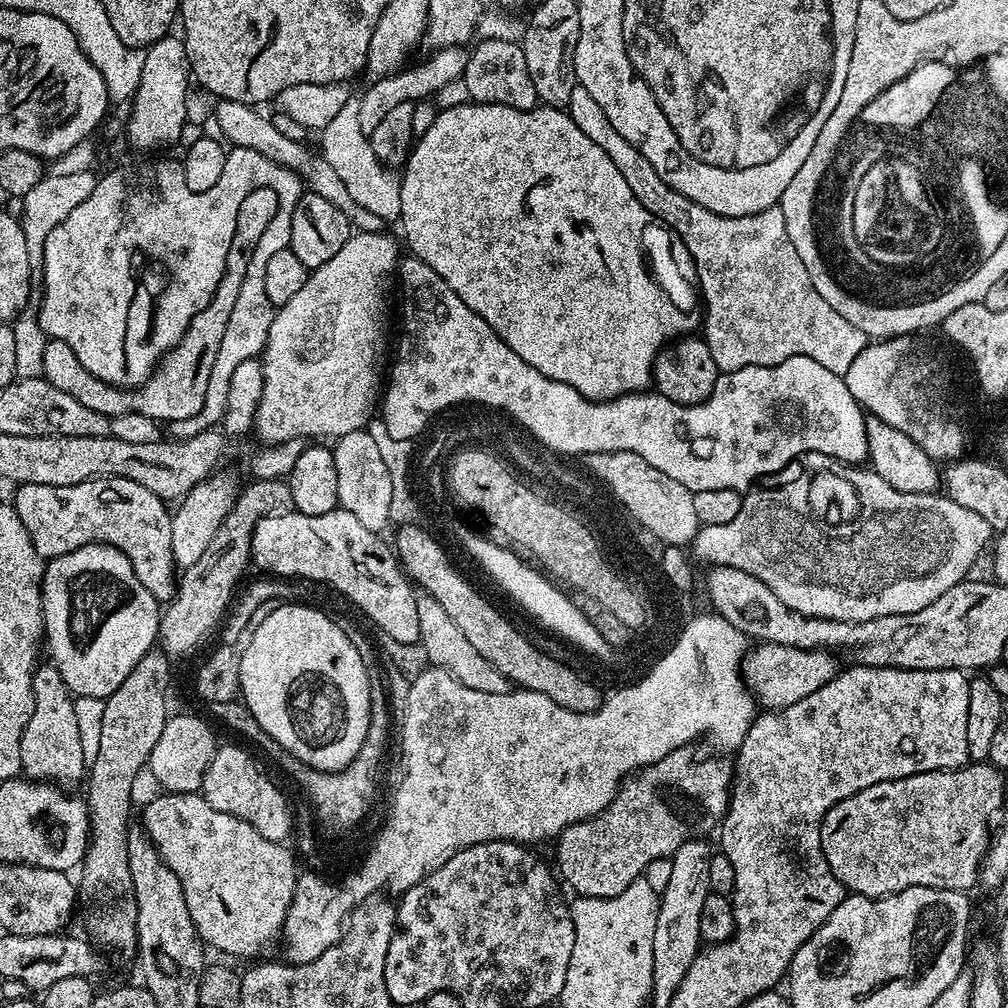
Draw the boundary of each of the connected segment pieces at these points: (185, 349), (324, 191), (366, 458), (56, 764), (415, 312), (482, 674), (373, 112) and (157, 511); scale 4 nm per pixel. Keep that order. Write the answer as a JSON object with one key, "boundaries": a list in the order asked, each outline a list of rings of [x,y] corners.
{"boundaries":[[[[259,188],[246,194],[238,210],[238,226],[234,226],[230,254],[226,254],[226,270],[222,274],[222,282],[218,282],[214,298],[206,310],[193,318],[183,338],[161,359],[156,371],[140,387],[118,388],[115,384],[102,382],[102,378],[96,378],[82,366],[82,362],[78,362],[74,350],[70,350],[66,342],[54,339],[49,339],[44,346],[43,379],[48,380],[50,386],[62,390],[62,394],[78,398],[82,406],[109,418],[122,414],[146,414],[157,422],[169,422],[198,416],[202,410],[200,400],[204,400],[204,380],[208,380],[208,368],[214,368],[214,360],[218,358],[219,346],[225,337],[226,326],[230,323],[230,314],[237,304],[238,290],[245,279],[250,256],[277,212],[278,194],[274,190]]],[[[217,99],[215,103],[216,124],[220,127],[221,132],[219,135],[229,145],[237,148],[258,150],[258,154],[262,154],[266,158],[270,158],[274,162],[289,168],[290,171],[300,177],[301,181],[311,191],[316,192],[322,198],[326,198],[326,202],[334,202],[334,206],[338,206],[338,210],[342,210],[342,214],[346,214],[349,224],[352,225],[356,232],[385,231],[386,222],[377,214],[372,214],[369,210],[360,206],[350,196],[350,191],[346,190],[345,183],[342,182],[342,178],[338,178],[337,171],[333,169],[332,165],[324,160],[322,155],[317,154],[315,151],[312,153],[307,148],[309,146],[307,143],[284,137],[275,128],[274,122],[267,115],[263,116],[260,110],[257,110],[253,105],[244,104],[240,100]]],[[[366,430],[339,437],[332,448],[334,468],[338,470],[339,507],[345,508],[366,530],[377,534],[390,524],[391,480],[377,443]]],[[[51,662],[41,663],[32,676],[34,710],[22,734],[20,767],[30,780],[51,782],[57,786],[72,786],[85,779],[84,736],[80,733],[80,716],[76,713],[77,701],[66,686],[62,674]]],[[[414,255],[401,259],[398,264],[398,284],[399,280],[401,286],[404,287],[404,333],[400,336],[400,345],[397,348],[395,345],[394,359],[390,364],[390,375],[387,377],[386,387],[382,392],[382,408],[384,404],[382,419],[393,438],[405,439],[412,436],[412,432],[416,432],[416,428],[420,428],[420,424],[424,424],[424,416],[428,416],[432,412],[432,408],[446,406],[448,400],[461,400],[463,396],[473,396],[475,400],[492,400],[492,404],[497,404],[503,408],[512,408],[517,425],[524,432],[525,430],[528,431],[538,443],[545,444],[546,447],[553,448],[556,452],[565,452],[568,456],[585,458],[594,452],[633,451],[634,454],[644,458],[650,466],[654,466],[655,470],[660,470],[667,477],[674,478],[675,481],[688,487],[692,492],[734,490],[743,493],[755,485],[752,483],[759,476],[772,476],[775,472],[782,471],[795,456],[800,458],[810,452],[831,456],[833,460],[839,460],[841,464],[849,466],[860,466],[868,460],[868,435],[864,425],[865,409],[861,408],[860,403],[850,394],[844,377],[826,370],[826,366],[814,362],[814,358],[795,356],[794,358],[786,358],[786,362],[778,362],[774,366],[746,366],[742,370],[723,373],[716,380],[710,398],[706,398],[701,404],[670,402],[670,398],[660,395],[655,390],[630,392],[626,396],[617,396],[615,400],[587,400],[585,396],[578,394],[578,390],[574,390],[554,378],[546,378],[546,374],[542,374],[538,370],[534,370],[534,366],[522,362],[522,358],[518,358],[518,354],[514,354],[514,350],[510,350],[510,346],[506,346],[506,342],[502,342],[502,338],[498,338],[498,334],[494,334],[491,326],[482,318],[478,318],[478,314],[474,314],[474,310],[470,310],[470,306],[466,306],[466,302],[462,302],[462,298],[458,298],[458,294],[454,294],[454,290],[450,290],[450,286],[446,286],[443,278],[434,274],[434,270],[430,270],[430,266],[426,266],[426,262],[422,262]]],[[[420,590],[416,592],[416,605],[418,606],[418,641],[419,647],[424,647],[424,652],[428,655],[429,665],[441,668],[450,673],[462,686],[470,686],[470,690],[482,690],[482,694],[502,694],[509,691],[510,682],[495,668],[474,646],[470,646],[470,641],[466,639],[466,634],[458,630],[458,622],[442,610],[438,598],[434,598],[430,593]]],[[[463,45],[437,48],[428,54],[430,56],[422,64],[413,68],[412,74],[410,69],[403,68],[389,76],[377,77],[359,97],[359,123],[362,134],[370,138],[379,122],[382,122],[382,119],[390,114],[390,110],[400,106],[402,102],[417,103],[426,97],[429,99],[445,84],[461,79],[468,61],[468,53]]],[[[102,478],[78,482],[74,486],[22,484],[15,491],[14,507],[18,518],[22,518],[22,526],[26,526],[26,534],[30,534],[34,550],[45,561],[70,554],[87,544],[108,544],[126,554],[130,566],[134,566],[134,574],[138,574],[138,582],[142,582],[158,602],[167,602],[176,595],[178,569],[172,549],[170,508],[160,497],[146,490],[146,486],[138,486],[138,482],[130,482],[126,478]]]]}

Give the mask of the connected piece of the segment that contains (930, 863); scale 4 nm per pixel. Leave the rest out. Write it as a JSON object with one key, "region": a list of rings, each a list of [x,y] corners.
{"region":[[[969,762],[963,768],[949,768],[942,772],[919,772],[906,778],[883,780],[874,786],[866,786],[866,790],[838,802],[828,811],[826,818],[820,824],[822,854],[834,878],[838,878],[838,882],[842,882],[849,893],[873,898],[892,896],[895,892],[901,892],[907,888],[948,888],[952,892],[967,893],[968,888],[977,887],[980,865],[983,864],[984,856],[988,852],[990,833],[994,828],[994,817],[1006,804],[1004,776],[1005,773],[1001,769],[989,762]]]}

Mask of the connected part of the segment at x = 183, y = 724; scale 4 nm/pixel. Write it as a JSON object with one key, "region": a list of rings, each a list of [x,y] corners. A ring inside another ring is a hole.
{"region":[[[169,715],[162,730],[162,738],[154,742],[154,750],[148,756],[150,772],[161,784],[165,793],[182,792],[196,794],[204,787],[204,775],[214,758],[218,747],[218,739],[212,728],[204,720],[196,716]]]}

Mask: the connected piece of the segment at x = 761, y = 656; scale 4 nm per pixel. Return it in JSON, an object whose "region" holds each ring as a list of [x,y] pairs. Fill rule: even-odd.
{"region":[[[760,642],[745,655],[742,675],[748,691],[761,709],[779,710],[794,706],[794,702],[802,702],[806,694],[814,694],[814,690],[835,678],[838,667],[832,656],[835,655],[823,648],[795,648]]]}

